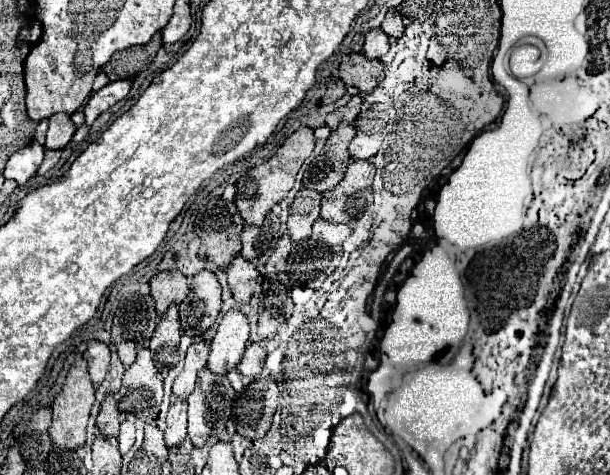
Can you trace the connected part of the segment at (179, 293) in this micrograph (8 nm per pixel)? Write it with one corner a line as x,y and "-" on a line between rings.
162,271
150,279
150,295
156,303
158,315
164,315
172,303
180,305
188,291
188,281
182,273

